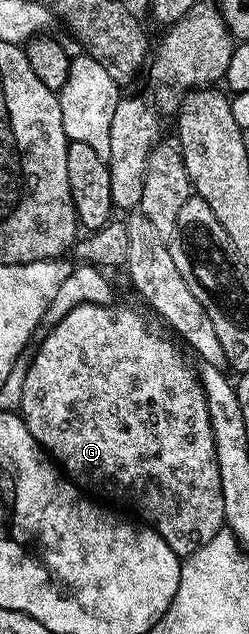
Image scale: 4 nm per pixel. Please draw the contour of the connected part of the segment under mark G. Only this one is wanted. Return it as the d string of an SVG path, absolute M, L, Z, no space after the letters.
M113 302L106 305L78 305L77 308L70 310L56 326L48 330L45 340L38 344L37 352L31 353L18 412L23 416L24 425L28 427L30 434L34 434L34 438L40 443L40 447L81 489L89 493L97 492L97 494L92 493L97 497L120 496L122 503L129 504L130 507L140 511L139 519L147 527L153 528L164 539L166 546L170 546L170 550L174 550L181 558L187 558L206 542L210 542L210 538L214 538L214 534L225 527L224 507L222 506L222 478L218 474L218 458L214 450L214 434L210 430L210 414L208 400L204 397L204 385L198 379L197 369L188 365L188 360L184 357L185 349L175 339L172 340L159 336L148 325L147 318L138 309L131 308L128 304Z

